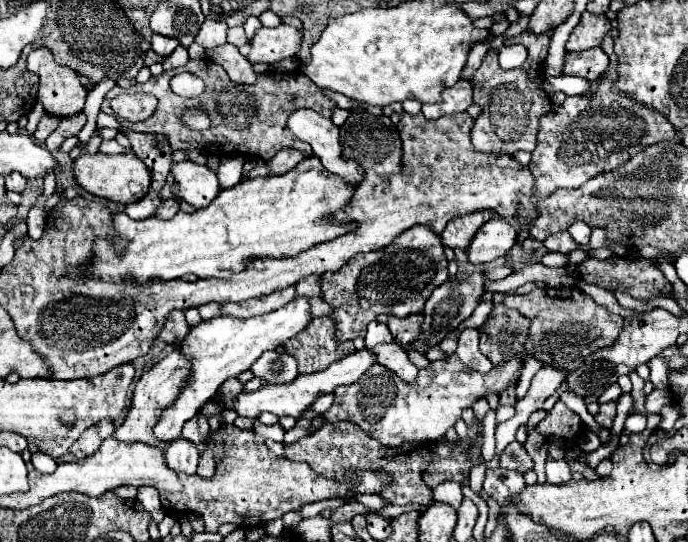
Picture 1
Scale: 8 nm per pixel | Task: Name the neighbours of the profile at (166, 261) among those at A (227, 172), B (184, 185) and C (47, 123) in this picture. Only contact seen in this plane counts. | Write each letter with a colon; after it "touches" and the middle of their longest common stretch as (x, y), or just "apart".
A: touches (231, 187)
B: touches (210, 203)
C: apart

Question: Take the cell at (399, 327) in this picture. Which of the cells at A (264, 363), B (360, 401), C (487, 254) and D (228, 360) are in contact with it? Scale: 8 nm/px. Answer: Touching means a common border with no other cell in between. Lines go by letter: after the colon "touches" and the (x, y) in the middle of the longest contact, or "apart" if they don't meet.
A: apart
B: apart
C: apart
D: apart

